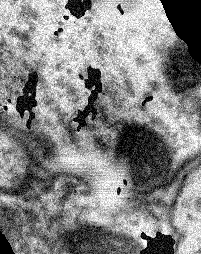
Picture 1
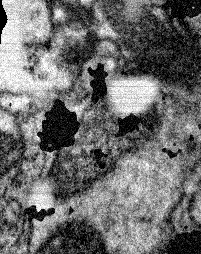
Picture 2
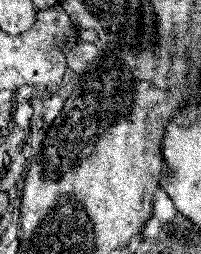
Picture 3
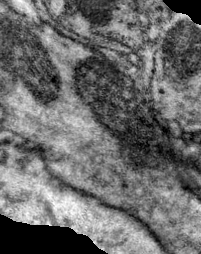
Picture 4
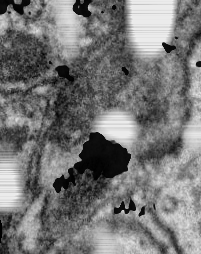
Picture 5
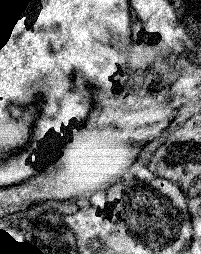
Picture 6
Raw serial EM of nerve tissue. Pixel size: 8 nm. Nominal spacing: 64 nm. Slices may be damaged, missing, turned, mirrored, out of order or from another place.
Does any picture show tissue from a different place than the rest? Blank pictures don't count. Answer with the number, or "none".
1

